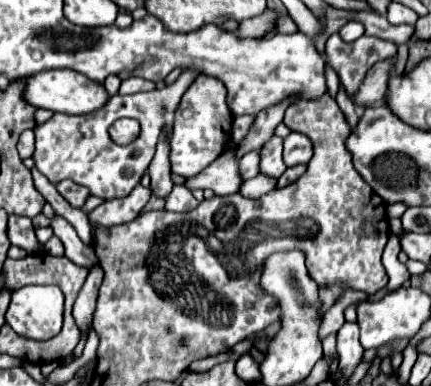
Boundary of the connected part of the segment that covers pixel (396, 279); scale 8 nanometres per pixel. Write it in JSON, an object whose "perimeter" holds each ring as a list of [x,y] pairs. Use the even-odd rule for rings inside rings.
{"perimeter":[[[389,235],[389,241],[387,241],[387,247],[383,251],[383,265],[387,269],[387,275],[389,275],[389,285],[381,291],[377,291],[375,295],[369,295],[369,299],[365,301],[377,301],[381,299],[385,293],[389,291],[395,291],[397,287],[401,287],[407,279],[409,279],[409,271],[407,267],[397,259],[401,247],[399,247],[399,239],[395,239],[395,235]]]}

